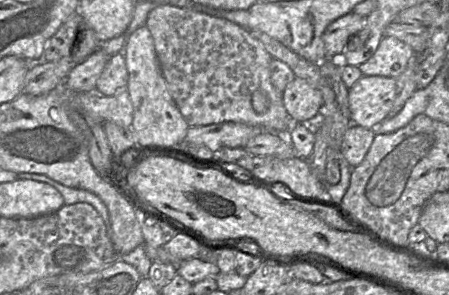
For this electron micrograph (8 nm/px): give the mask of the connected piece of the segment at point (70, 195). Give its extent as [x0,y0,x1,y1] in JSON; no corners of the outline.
[17,172,112,237]

